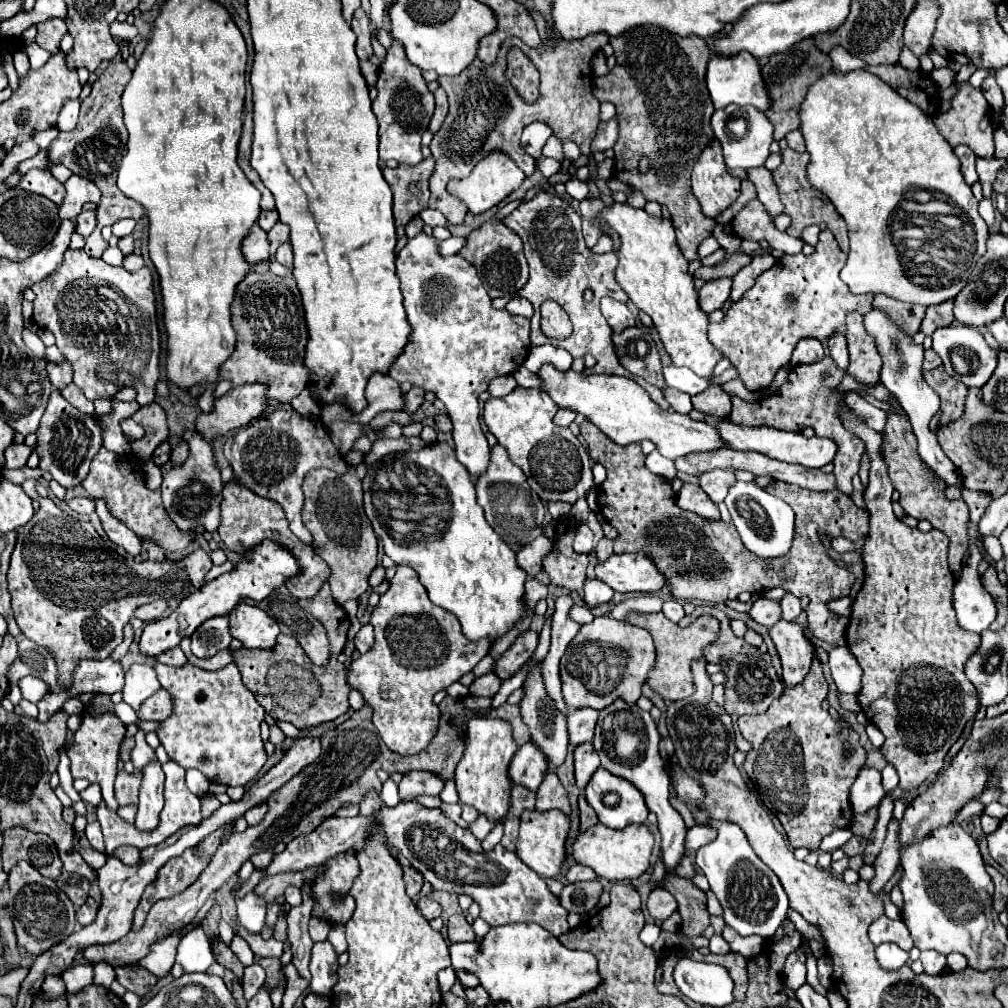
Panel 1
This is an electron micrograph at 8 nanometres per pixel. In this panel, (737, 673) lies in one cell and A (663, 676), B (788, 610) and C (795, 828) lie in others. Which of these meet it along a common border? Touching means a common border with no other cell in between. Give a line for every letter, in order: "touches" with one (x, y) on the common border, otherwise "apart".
A: touches (718, 636)
B: apart
C: touches (753, 714)

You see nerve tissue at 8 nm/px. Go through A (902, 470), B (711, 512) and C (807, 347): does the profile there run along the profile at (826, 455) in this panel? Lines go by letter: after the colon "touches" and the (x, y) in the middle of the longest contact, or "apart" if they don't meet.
A: apart
B: apart
C: apart

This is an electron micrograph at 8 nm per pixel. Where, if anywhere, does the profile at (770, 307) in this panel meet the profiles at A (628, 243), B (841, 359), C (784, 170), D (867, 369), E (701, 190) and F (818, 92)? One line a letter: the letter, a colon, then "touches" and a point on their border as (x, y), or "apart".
A: touches (711, 342)
B: touches (836, 335)
C: touches (837, 240)
D: touches (845, 319)
E: apart
F: touches (847, 284)

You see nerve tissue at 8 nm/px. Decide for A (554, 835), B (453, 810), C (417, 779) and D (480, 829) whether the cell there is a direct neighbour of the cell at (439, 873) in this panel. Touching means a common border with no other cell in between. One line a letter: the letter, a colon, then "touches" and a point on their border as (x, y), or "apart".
A: touches (527, 865)
B: touches (452, 820)
C: touches (409, 801)
D: touches (474, 834)

